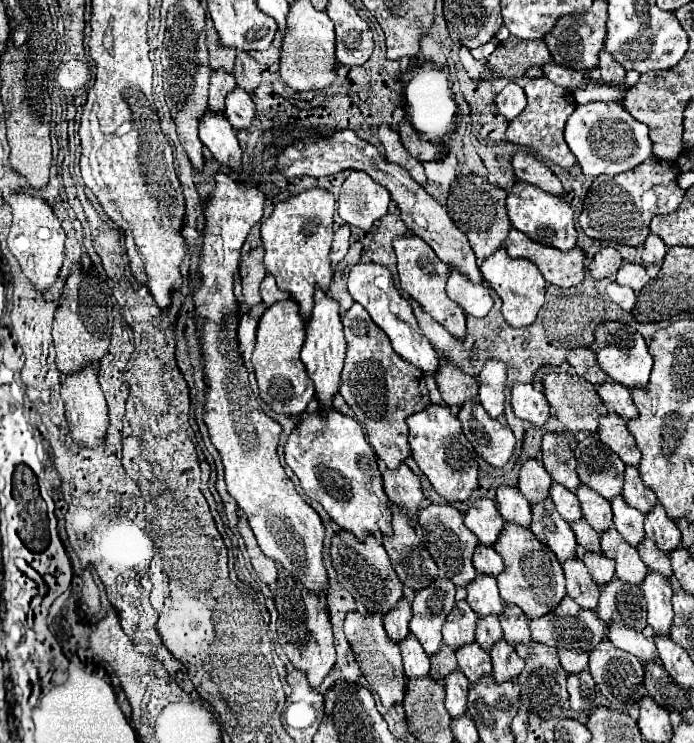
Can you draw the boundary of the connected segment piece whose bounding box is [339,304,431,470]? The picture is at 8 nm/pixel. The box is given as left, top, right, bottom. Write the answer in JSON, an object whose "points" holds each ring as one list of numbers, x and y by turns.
{"points":[[353,304,347,310,343,316,343,326,347,338,347,358,341,372,339,394,355,412,355,418,365,430,375,454,387,464,389,470,397,470,411,456,407,442,409,428,405,420,431,404,425,376,421,370,415,370,407,360,395,354,387,334,371,320,361,304]]}

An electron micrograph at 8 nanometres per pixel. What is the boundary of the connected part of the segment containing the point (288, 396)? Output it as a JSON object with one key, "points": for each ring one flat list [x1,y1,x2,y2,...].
{"points":[[295,300,277,302,269,306,257,326,257,342,253,350,253,370,259,384,259,394,263,402,277,414,301,416,307,404,313,400,313,382,307,378,305,366,299,358,301,346,305,342,305,324,299,316,299,306]]}

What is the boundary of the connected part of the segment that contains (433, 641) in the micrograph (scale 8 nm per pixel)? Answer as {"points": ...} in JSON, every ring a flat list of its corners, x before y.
{"points":[[439,580,437,584,415,594,413,618,409,630,421,642,423,650,433,656,441,648,441,628,447,622,455,606,455,586,451,580]]}

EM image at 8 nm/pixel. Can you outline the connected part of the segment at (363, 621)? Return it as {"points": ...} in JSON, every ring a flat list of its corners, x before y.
{"points":[[357,612,347,614,345,636,351,642,351,648,355,652,357,664,359,664,365,680,379,694,383,706,389,710,393,706,403,704,403,696,407,692,407,678,405,678,405,672,403,672,403,660,401,660,399,646,391,644,385,630,383,630,381,614,369,614,369,616,361,616]]}

